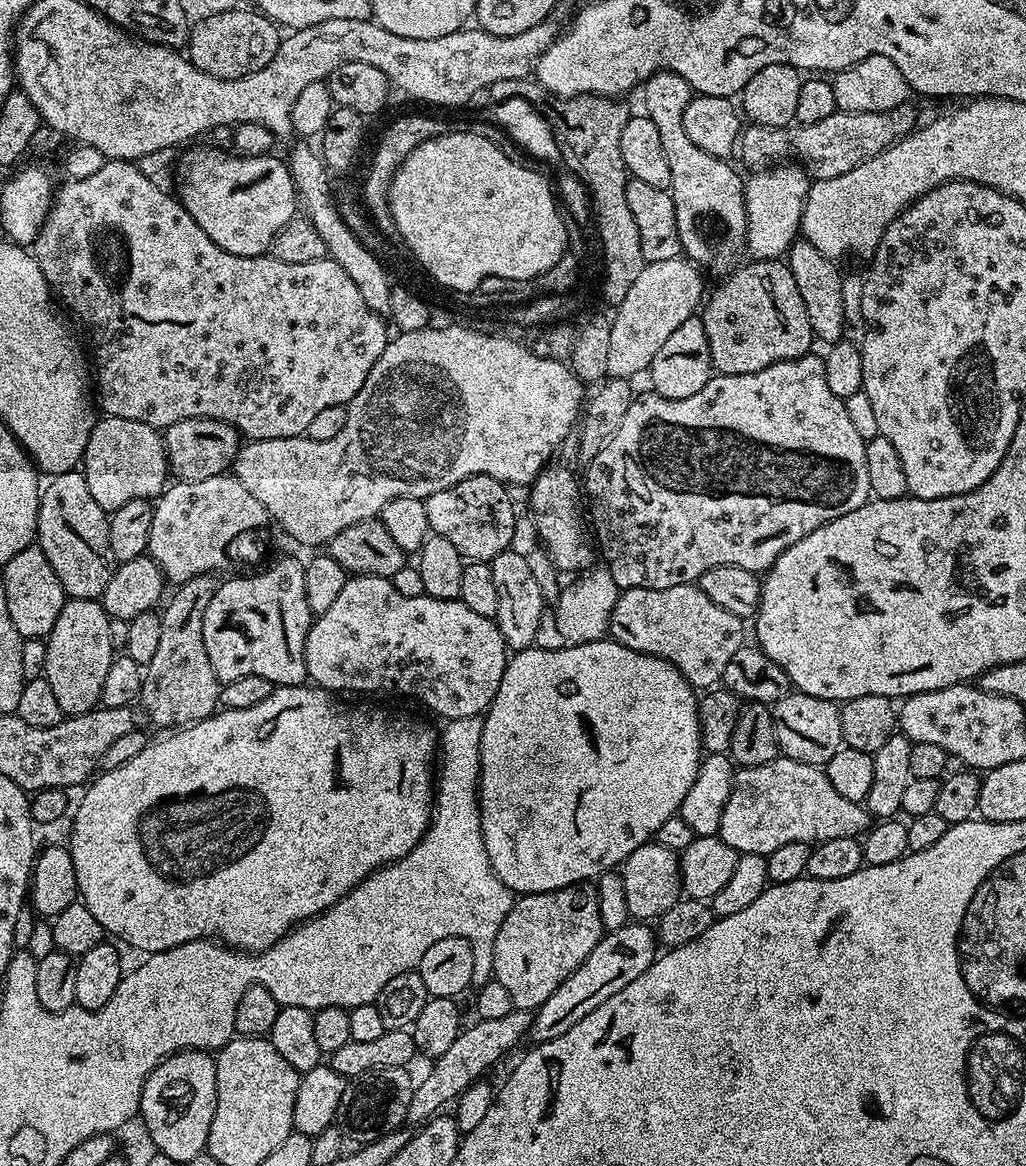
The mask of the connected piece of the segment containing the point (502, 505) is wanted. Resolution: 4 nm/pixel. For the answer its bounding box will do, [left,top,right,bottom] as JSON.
[424,476,516,562]

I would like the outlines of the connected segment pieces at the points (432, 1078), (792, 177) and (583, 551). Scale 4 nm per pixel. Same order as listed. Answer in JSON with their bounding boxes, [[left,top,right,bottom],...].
[[404,1009,533,1126],[744,163,812,259],[530,466,593,573]]

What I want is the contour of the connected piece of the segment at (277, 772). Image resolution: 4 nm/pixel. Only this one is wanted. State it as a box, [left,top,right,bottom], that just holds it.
[70,683,438,954]

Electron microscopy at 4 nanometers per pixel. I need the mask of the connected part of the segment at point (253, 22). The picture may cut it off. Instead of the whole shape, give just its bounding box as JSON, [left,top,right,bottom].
[186,12,282,80]

